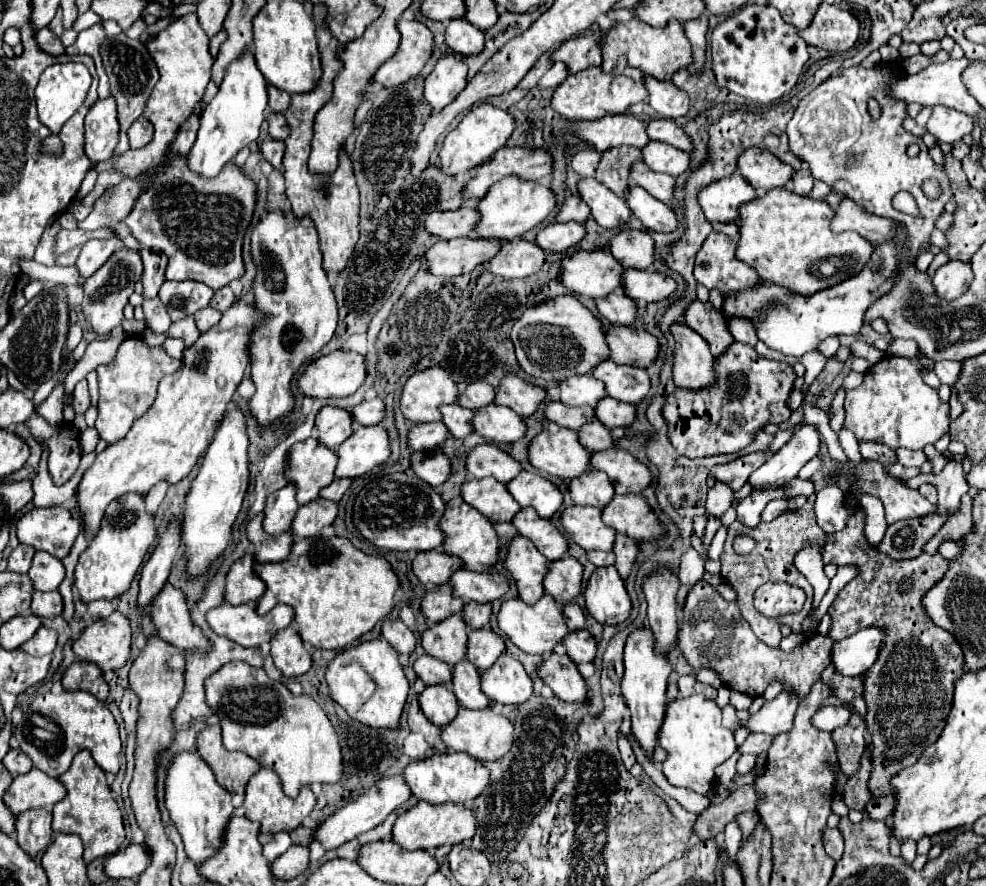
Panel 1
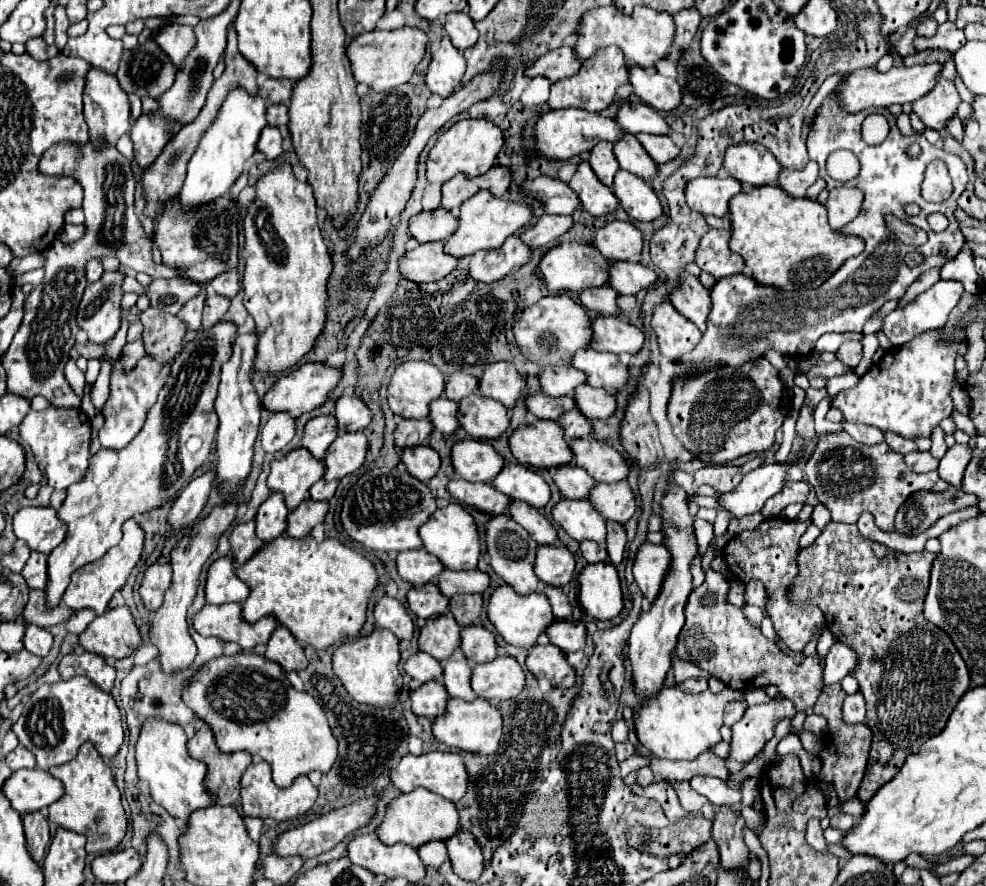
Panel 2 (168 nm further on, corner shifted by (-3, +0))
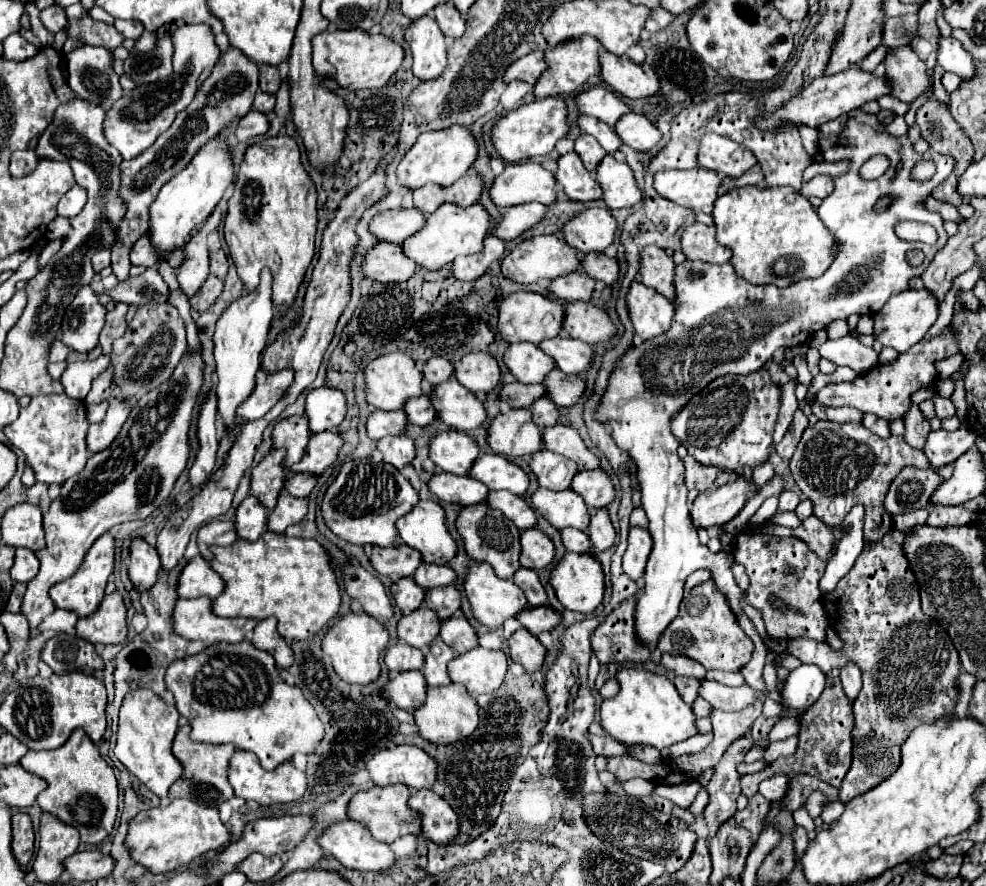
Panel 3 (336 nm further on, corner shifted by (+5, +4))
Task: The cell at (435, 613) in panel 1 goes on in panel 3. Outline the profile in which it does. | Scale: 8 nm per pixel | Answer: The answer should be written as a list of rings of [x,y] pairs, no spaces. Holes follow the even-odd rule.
[[[401,578],[401,580],[393,582],[391,596],[403,612],[413,612],[413,610],[421,608],[421,604],[425,600],[425,590],[421,586],[417,586],[417,582],[413,578]]]

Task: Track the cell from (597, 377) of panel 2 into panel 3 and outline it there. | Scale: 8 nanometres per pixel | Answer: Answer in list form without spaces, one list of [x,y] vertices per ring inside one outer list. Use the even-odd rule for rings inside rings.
[[[549,338],[547,342],[541,342],[541,350],[549,354],[557,362],[557,368],[565,374],[581,374],[589,370],[593,364],[591,346],[585,342],[577,342],[573,338]]]

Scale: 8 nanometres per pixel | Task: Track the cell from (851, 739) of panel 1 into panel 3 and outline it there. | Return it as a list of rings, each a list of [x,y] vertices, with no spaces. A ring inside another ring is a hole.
[[[845,666],[841,668],[841,684],[843,684],[843,692],[849,698],[849,702],[855,702],[859,690],[861,690],[861,672],[857,666]]]

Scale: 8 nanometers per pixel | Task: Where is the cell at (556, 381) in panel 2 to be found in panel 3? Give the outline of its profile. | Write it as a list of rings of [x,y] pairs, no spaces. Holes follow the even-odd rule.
[[[523,342],[509,346],[505,352],[505,364],[523,384],[543,384],[547,374],[557,368],[553,358],[549,358],[539,346]]]

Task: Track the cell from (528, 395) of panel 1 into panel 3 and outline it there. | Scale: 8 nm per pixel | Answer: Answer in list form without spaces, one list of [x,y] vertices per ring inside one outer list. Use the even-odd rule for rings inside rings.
[[[475,352],[461,358],[455,366],[455,378],[479,398],[485,398],[501,382],[501,368],[491,354]]]

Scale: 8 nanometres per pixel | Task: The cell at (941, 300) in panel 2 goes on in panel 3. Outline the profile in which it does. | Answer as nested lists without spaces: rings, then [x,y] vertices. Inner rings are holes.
[[[927,288],[903,290],[895,294],[893,298],[889,298],[889,302],[875,314],[875,334],[873,336],[883,346],[891,346],[897,352],[905,352],[929,332],[929,328],[937,320],[937,314],[939,314],[939,302],[931,290]]]

